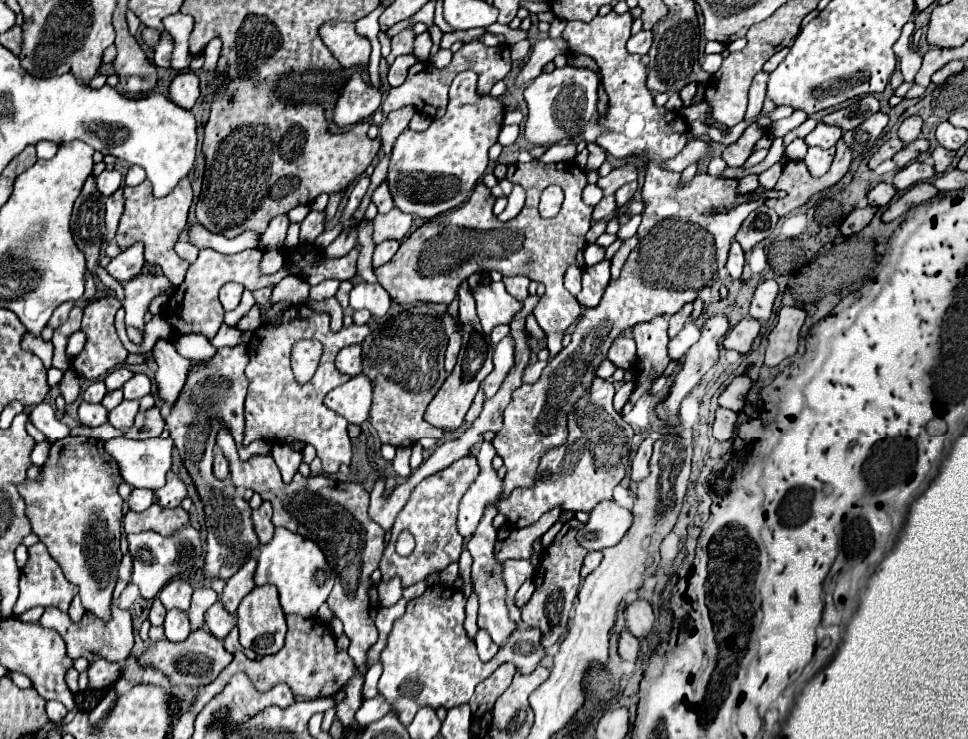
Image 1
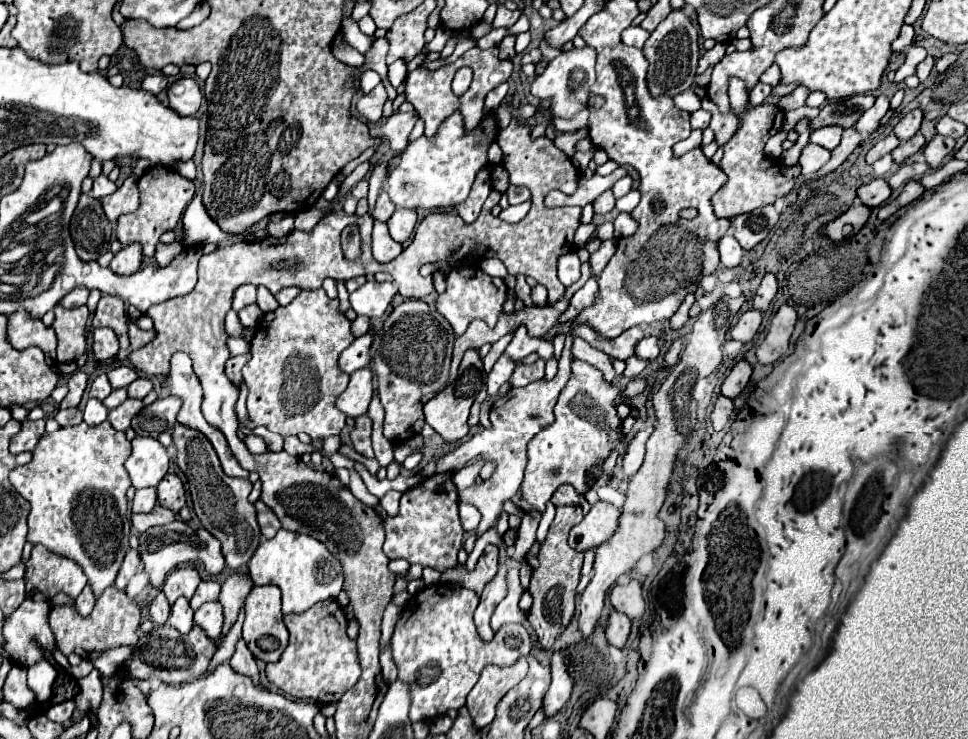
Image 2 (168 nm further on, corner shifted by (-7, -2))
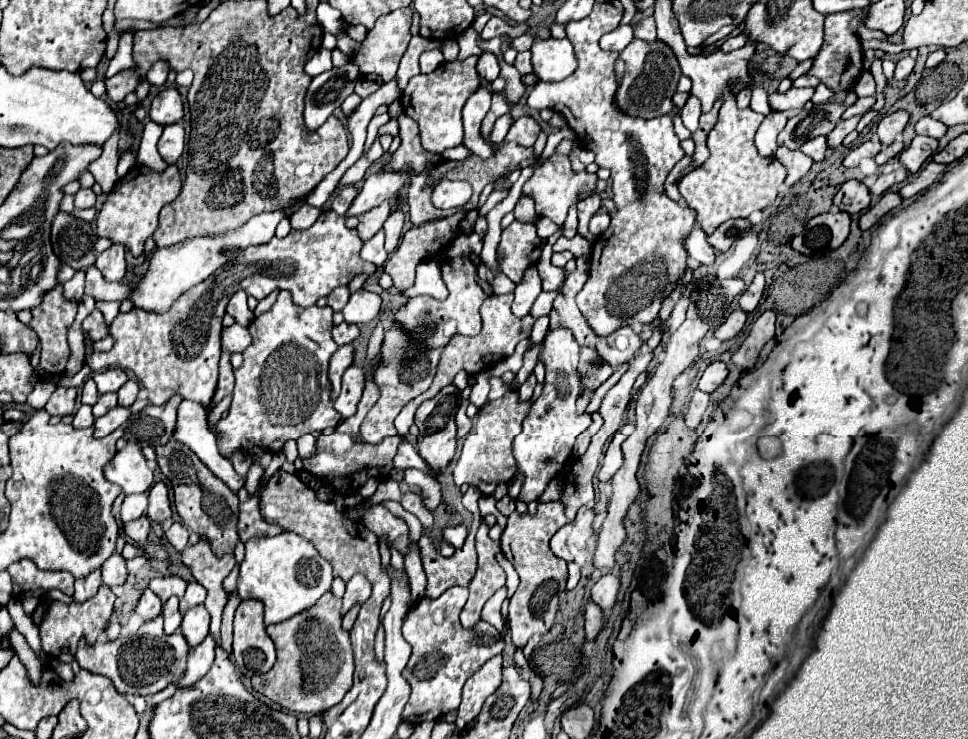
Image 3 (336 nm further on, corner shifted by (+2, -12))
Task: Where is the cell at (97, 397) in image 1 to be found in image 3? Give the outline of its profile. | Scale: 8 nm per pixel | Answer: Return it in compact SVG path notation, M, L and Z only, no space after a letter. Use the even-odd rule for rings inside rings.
M88 378L84 382L84 390L82 390L82 404L88 404L88 406L94 406L98 402L98 390L96 390L96 384L92 378Z

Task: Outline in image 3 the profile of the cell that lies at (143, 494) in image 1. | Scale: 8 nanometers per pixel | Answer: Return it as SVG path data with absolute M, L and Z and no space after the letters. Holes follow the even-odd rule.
M146 494L126 496L126 500L124 500L124 504L122 504L122 510L120 510L122 522L138 520L138 518L146 512L146 506L148 506L148 496L146 496Z

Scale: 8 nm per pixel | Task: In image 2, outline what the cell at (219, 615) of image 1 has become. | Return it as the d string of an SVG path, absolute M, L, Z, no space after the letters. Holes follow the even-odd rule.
M205 602L203 606L199 606L199 610L195 612L195 624L203 628L203 632L215 640L219 636L219 630L223 626L223 608L221 604L215 602Z

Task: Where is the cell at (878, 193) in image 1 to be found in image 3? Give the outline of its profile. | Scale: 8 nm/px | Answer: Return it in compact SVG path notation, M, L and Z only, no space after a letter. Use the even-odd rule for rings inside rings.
M848 180L834 196L834 204L848 214L860 214L870 206L870 190L860 180Z

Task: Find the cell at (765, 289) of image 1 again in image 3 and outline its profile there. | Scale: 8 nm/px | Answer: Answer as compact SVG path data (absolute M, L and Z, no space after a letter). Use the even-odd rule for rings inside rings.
M756 274L756 278L752 280L752 284L750 284L750 288L740 296L740 308L744 310L744 312L754 312L756 310L756 306L758 306L758 302L760 302L760 298L762 298L762 294L764 294L764 274Z

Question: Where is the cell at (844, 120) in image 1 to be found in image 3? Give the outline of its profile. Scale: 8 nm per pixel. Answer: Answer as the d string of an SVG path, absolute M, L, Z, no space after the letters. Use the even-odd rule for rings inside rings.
M850 90L844 102L826 102L814 106L812 110L798 112L794 118L788 120L786 128L778 134L778 146L788 146L790 150L798 150L806 140L830 134L834 130L834 124L840 120L842 112L856 100L858 96Z

